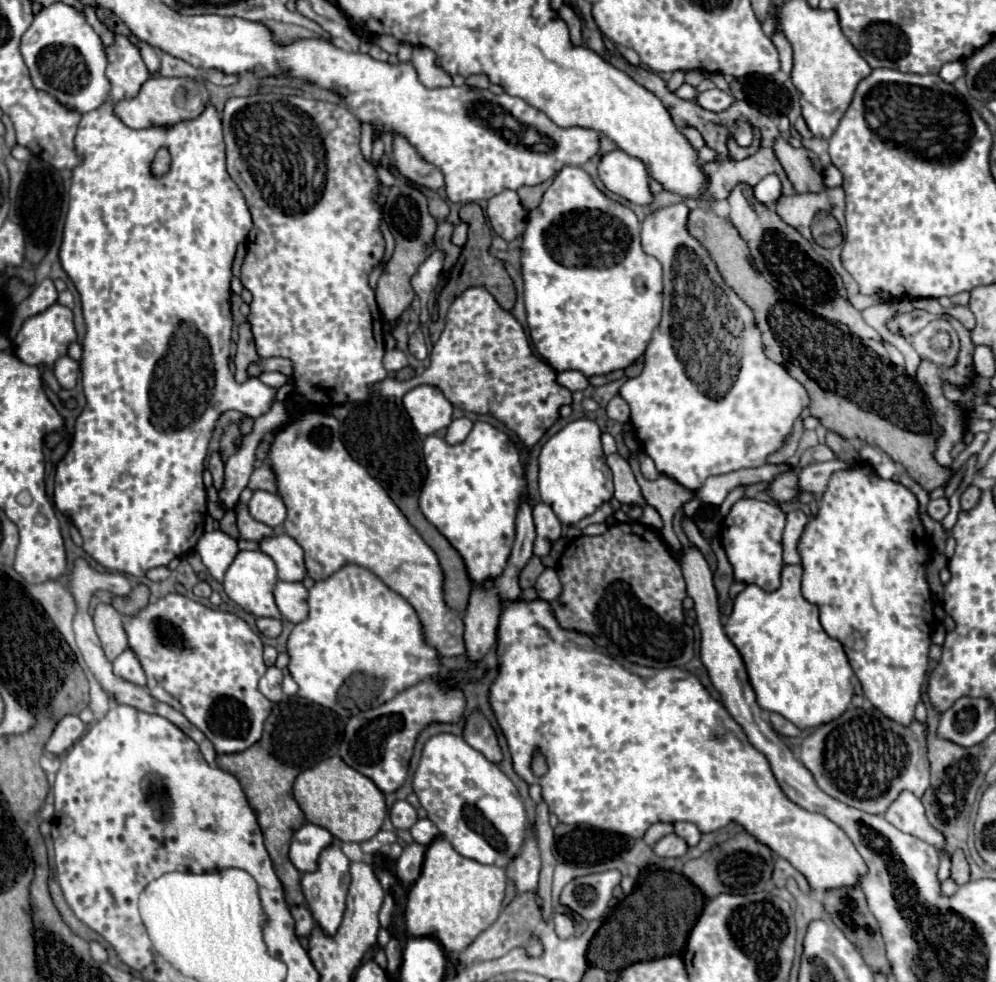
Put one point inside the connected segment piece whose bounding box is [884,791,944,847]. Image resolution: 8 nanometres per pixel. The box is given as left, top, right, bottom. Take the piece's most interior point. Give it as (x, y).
(906, 813)

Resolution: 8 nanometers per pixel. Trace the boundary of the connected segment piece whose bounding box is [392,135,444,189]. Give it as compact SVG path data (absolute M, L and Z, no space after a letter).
M396 135L392 147L394 147L396 167L404 177L428 189L438 189L444 185L442 171L432 163L428 163L426 159L422 159L420 153L406 141L406 137Z

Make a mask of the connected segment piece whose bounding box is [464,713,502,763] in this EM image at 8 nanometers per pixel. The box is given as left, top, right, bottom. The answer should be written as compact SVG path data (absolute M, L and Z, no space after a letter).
M474 713L464 723L464 739L470 747L480 751L488 761L492 761L492 763L502 761L502 751L498 747L496 735L494 735L492 727L488 725L488 721L480 713Z

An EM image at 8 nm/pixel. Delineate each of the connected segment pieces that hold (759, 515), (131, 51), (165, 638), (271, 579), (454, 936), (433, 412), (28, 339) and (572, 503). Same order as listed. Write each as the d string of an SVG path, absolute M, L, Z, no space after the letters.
M740 499L720 531L720 543L734 569L734 579L744 583L756 583L764 591L780 587L782 571L782 531L786 525L786 513L776 503L758 499Z
M118 35L116 43L108 47L106 77L112 85L112 101L132 99L140 91L140 85L150 77L138 49L122 35Z
M172 593L144 607L136 617L130 617L124 627L128 643L140 657L148 677L150 695L168 703L196 725L212 741L216 753L244 751L262 737L262 727L272 711L272 703L258 691L258 681L268 667L262 661L264 645L244 619Z
M240 551L224 577L224 591L226 595L238 603L242 609L256 617L280 617L280 611L274 603L274 587L278 583L276 577L276 563L262 551Z
M438 837L424 855L422 875L412 885L406 903L406 929L414 937L432 937L450 953L464 951L500 915L506 897L506 871L466 859Z
M418 385L410 389L402 403L420 435L432 435L448 427L452 421L452 403L432 385Z
M54 303L46 311L32 315L24 321L22 329L18 331L14 339L14 351L16 357L32 367L38 367L40 373L46 369L52 369L54 363L68 353L68 347L76 341L76 331L74 331L74 321L72 321L72 311L60 303Z
M576 419L552 435L540 449L540 499L552 507L560 523L578 523L614 495L612 471L606 465L600 435L602 431L596 421Z

